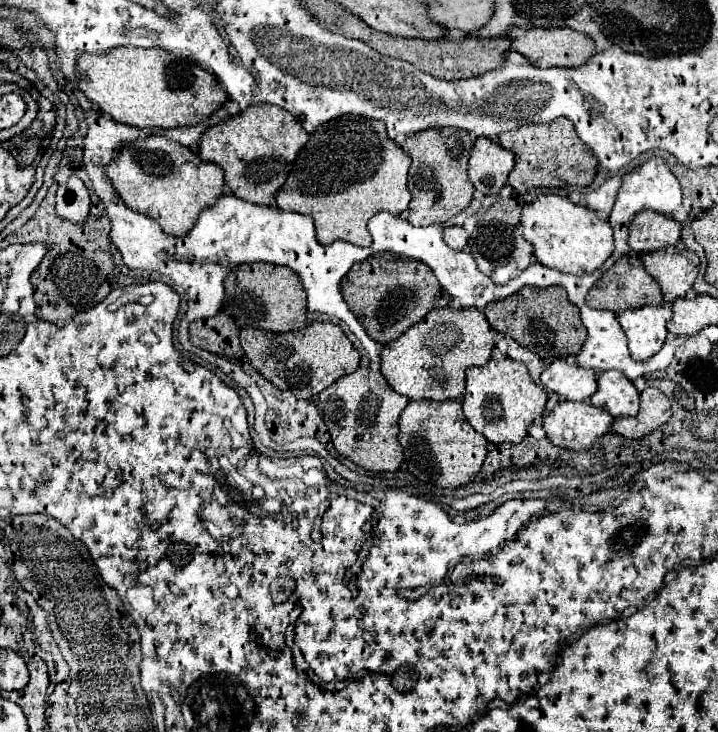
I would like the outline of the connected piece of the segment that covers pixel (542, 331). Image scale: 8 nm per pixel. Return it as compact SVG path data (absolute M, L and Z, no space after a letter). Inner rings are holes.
M523 287L503 299L503 333L511 335L519 345L537 353L545 361L577 355L587 337L579 309L567 299L567 293L561 287Z

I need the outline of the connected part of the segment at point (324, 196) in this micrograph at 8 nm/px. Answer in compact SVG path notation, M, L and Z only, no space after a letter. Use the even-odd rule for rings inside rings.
M347 115L335 121L321 125L309 139L309 143L299 151L293 171L289 173L285 185L275 197L275 203L283 211L295 211L303 215L311 215L317 229L317 241L321 245L329 245L335 239L349 241L359 247L371 245L371 235L367 231L367 221L379 213L389 211L391 215L401 215L407 211L411 201L411 193L407 189L407 171L411 165L411 157L387 137L385 125L381 121Z

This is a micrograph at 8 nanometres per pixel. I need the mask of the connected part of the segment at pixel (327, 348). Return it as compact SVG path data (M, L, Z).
M311 323L305 331L271 333L247 327L241 331L241 347L251 365L277 389L291 391L299 399L311 399L333 385L343 375L359 367L361 355L335 323Z

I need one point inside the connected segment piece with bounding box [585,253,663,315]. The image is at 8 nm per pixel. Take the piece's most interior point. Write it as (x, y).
(627, 285)

